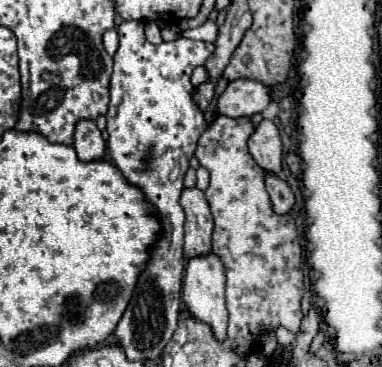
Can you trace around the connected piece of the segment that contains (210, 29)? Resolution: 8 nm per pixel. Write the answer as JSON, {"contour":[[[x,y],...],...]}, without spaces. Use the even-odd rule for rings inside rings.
{"contour":[[[207,21],[207,23],[203,23],[203,25],[201,25],[201,27],[197,27],[197,29],[187,29],[187,31],[179,31],[177,35],[179,35],[179,37],[183,35],[183,37],[187,37],[187,39],[215,41],[215,37],[217,37],[217,25],[215,25],[215,21]]]}

